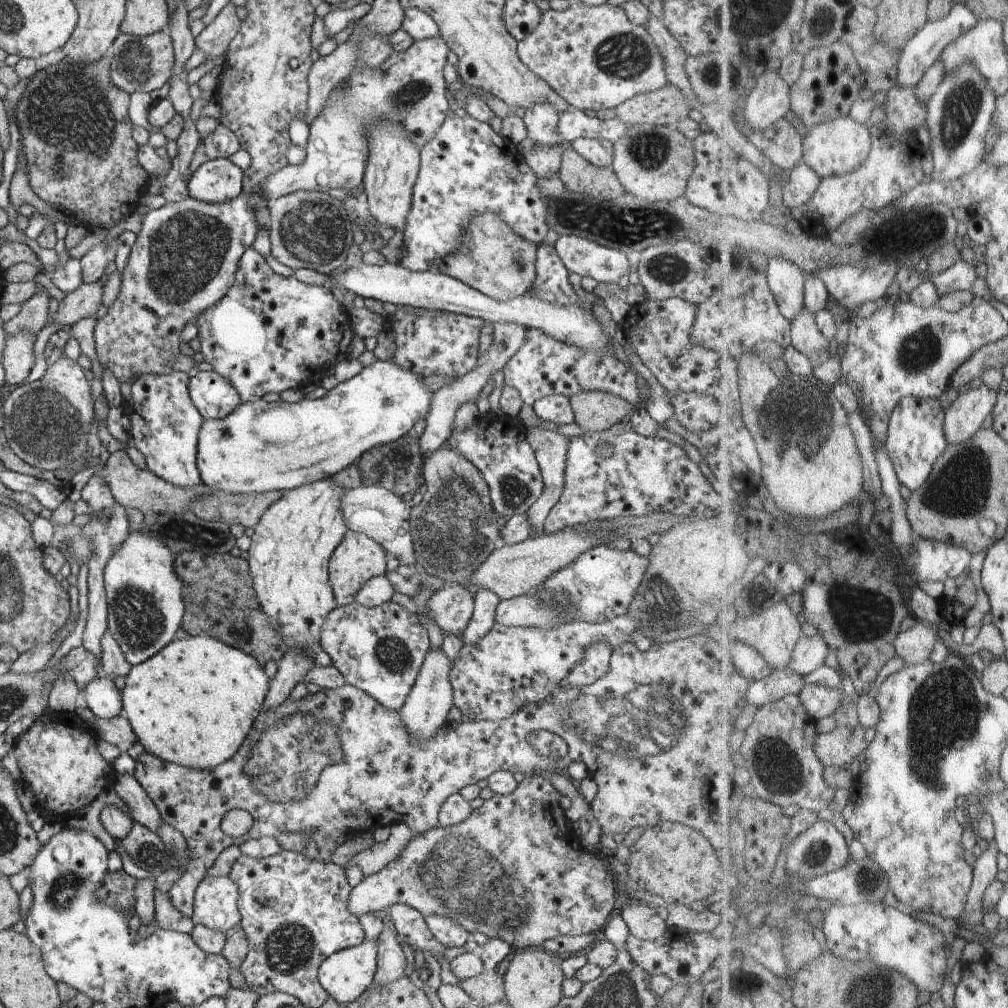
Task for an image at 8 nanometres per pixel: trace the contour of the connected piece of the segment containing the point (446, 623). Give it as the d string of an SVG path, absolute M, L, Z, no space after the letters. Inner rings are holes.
M458 583L444 586L426 604L426 616L438 624L442 634L461 637L473 614L473 598L466 586Z

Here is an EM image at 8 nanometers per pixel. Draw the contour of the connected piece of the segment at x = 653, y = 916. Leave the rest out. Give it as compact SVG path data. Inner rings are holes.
M628 902L619 914L626 922L629 934L642 941L658 941L668 929L665 919L660 918L645 902Z

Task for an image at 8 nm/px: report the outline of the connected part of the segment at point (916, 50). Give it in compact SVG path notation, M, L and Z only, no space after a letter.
M966 3L956 4L954 11L947 18L931 21L921 32L918 32L918 35L909 42L902 53L898 85L901 88L918 87L924 81L932 66L941 61L946 48L954 44L954 42L958 42L960 36L964 36L964 32L968 34L980 22L982 22L981 17L972 8L969 8Z

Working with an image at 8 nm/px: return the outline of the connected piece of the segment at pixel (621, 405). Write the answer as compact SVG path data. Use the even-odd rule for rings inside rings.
M590 390L590 392L576 394L569 400L576 424L588 434L610 430L614 428L614 424L620 424L618 426L620 430L634 430L632 414L637 406L628 403L620 396Z

